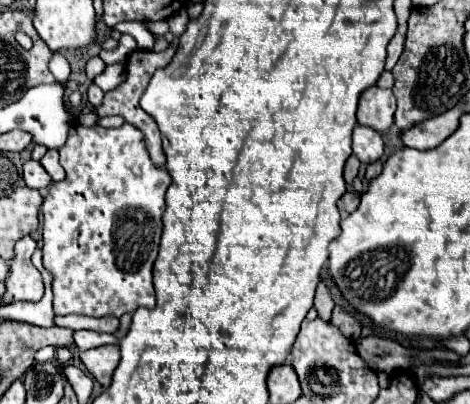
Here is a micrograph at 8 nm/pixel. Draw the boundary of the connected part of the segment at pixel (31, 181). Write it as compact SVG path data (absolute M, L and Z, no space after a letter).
M29 159L23 165L23 179L25 179L25 185L31 189L45 189L51 183L49 173L45 173L45 169L35 159Z

